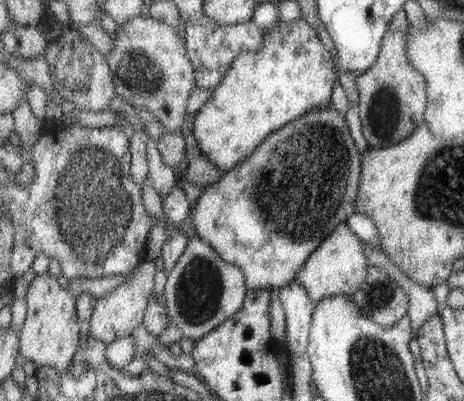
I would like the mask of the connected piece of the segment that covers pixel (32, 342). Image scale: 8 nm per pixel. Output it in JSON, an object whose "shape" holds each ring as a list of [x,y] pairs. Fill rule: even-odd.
{"shape":[[[47,272],[36,276],[28,287],[25,296],[28,303],[28,316],[20,331],[20,355],[31,361],[37,368],[49,365],[57,372],[69,372],[69,365],[80,351],[81,322],[77,317],[77,295],[59,285],[57,277]]]}

